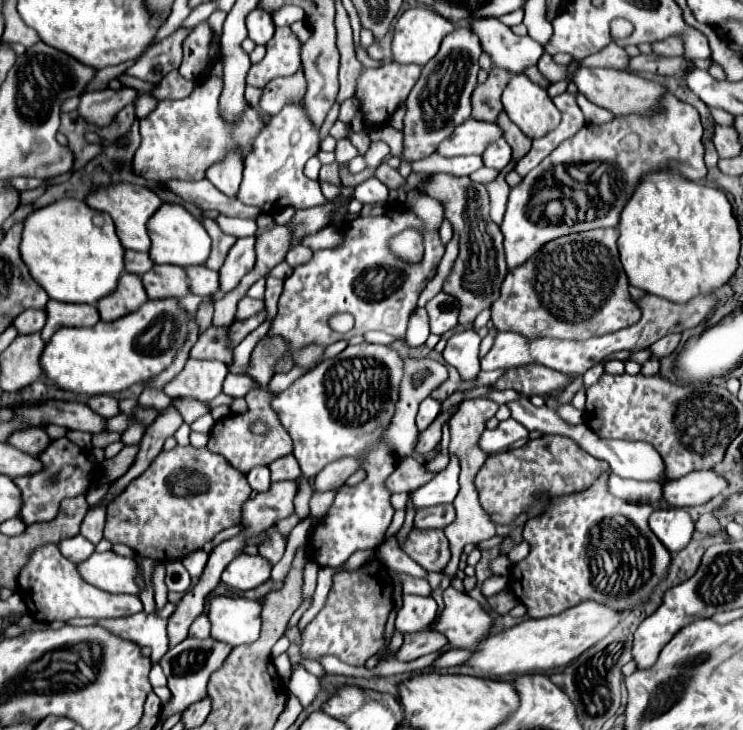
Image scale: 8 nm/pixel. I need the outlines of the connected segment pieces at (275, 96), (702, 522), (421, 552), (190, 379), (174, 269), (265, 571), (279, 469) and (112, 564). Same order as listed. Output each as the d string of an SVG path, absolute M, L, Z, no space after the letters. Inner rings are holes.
M303 70L297 72L297 76L275 78L263 88L263 94L259 100L259 110L273 116L283 108L285 102L297 100L297 96L303 96L305 88L307 88L307 84L305 84Z
M712 513L702 515L695 523L695 529L700 532L721 532L720 524Z
M413 528L401 544L401 550L429 572L443 572L451 558L449 540L443 530Z
M189 358L183 372L169 382L163 392L171 398L193 396L197 400L211 400L221 394L223 380L227 376L227 364L219 360L195 360Z
M155 266L153 272L147 272L141 280L151 300L183 298L191 292L187 272L181 266Z
M241 554L237 560L233 560L225 572L223 572L223 582L231 588L237 590L253 590L267 582L271 576L271 564L263 556L249 556Z
M287 454L281 460L275 460L273 464L269 464L269 470L271 470L271 480L273 482L295 480L301 474L299 464L297 464L297 460L295 460L293 454Z
M95 552L89 560L77 566L81 578L89 584L111 592L111 594L139 594L141 586L137 582L137 562L129 556L119 556L117 552Z

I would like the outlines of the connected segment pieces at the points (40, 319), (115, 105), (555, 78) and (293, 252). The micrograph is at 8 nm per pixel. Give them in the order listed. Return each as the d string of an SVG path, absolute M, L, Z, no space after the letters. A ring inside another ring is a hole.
M29 308L27 312L21 312L21 316L13 320L13 326L17 328L19 334L29 334L29 332L43 330L45 320L47 320L45 308Z
M109 88L105 90L95 90L95 92L85 92L79 100L79 108L77 112L81 114L81 118L89 124L95 124L99 128L109 126L117 112L131 104L135 100L137 92L133 88L123 88L121 92L113 92Z
M543 54L543 56L539 58L537 68L539 68L539 72L543 74L543 78L545 78L549 84L559 82L561 76L565 76L565 68L561 68L559 64L555 64L549 54Z
M295 246L295 248L289 250L289 254L287 254L285 260L287 260L289 266L299 266L299 264L305 264L305 260L309 256L313 256L313 250L307 250L305 246Z

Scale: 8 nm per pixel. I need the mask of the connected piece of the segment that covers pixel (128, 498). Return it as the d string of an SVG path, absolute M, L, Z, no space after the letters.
M175 446L169 452L161 452L153 464L129 484L117 500L107 506L105 538L109 542L127 544L133 552L149 556L161 562L173 560L169 556L187 556L199 550L207 540L229 526L239 524L241 504L251 496L251 486L245 480L245 474L237 472L221 454L209 452L209 448L181 448Z

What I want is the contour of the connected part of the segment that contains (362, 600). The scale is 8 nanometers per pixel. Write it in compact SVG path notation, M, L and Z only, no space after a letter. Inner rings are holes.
M379 558L357 570L337 572L325 606L301 632L301 656L305 660L319 660L329 654L351 666L365 666L367 658L383 648L383 628L391 610L393 580Z

